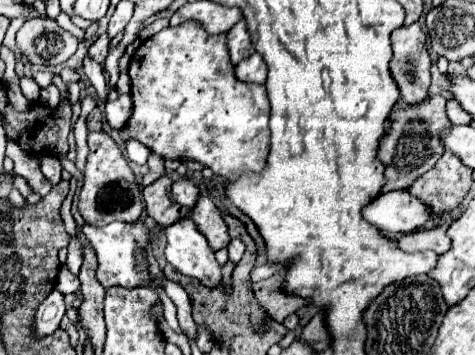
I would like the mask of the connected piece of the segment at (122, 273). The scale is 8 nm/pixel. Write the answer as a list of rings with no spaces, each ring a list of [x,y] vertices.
[[[142,220],[134,222],[134,224],[126,224],[126,222],[112,222],[106,226],[90,226],[84,224],[84,234],[88,236],[88,240],[92,242],[92,248],[98,256],[98,282],[108,288],[108,286],[124,286],[124,288],[136,288],[140,286],[144,280],[150,280],[150,274],[144,266],[138,266],[134,262],[134,250],[136,246],[146,248],[148,238],[154,238],[154,230],[148,230],[142,226]]]

